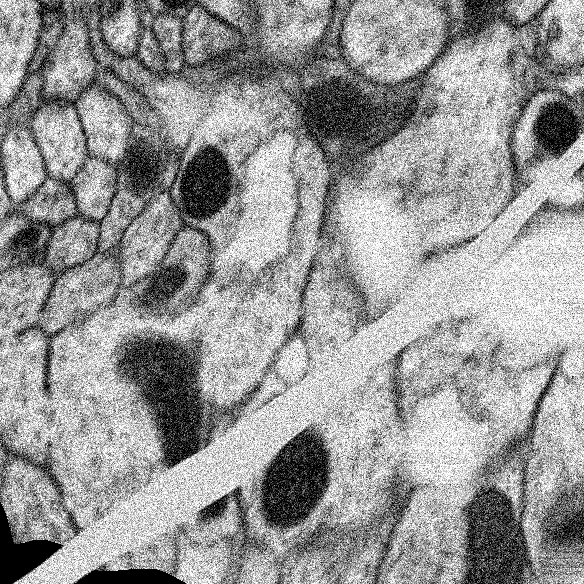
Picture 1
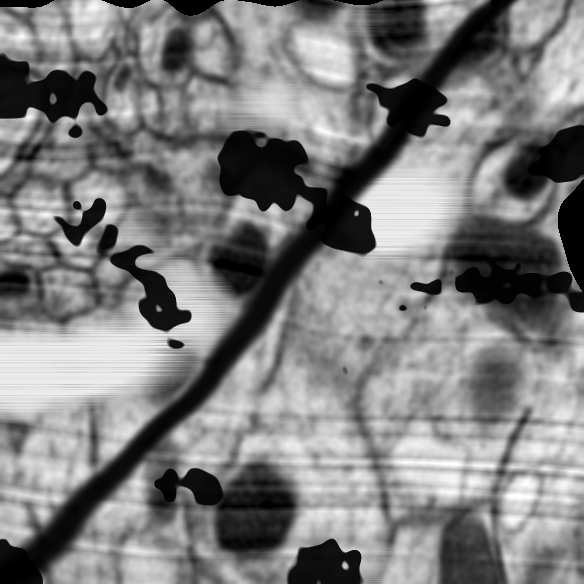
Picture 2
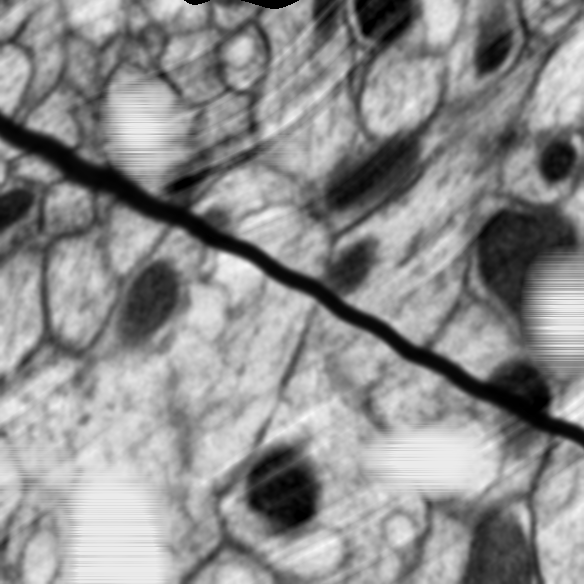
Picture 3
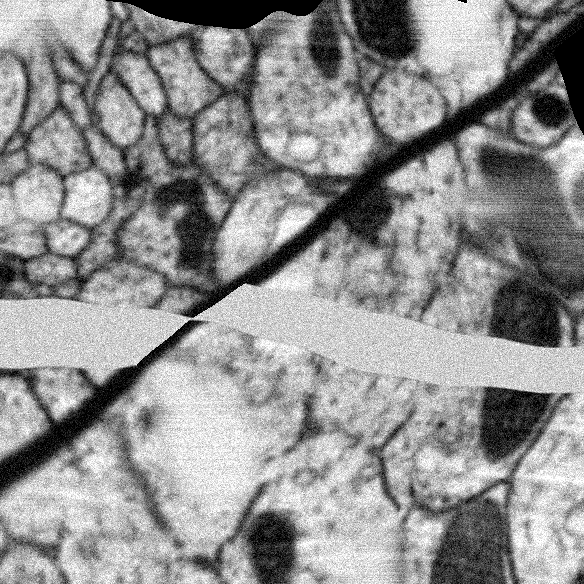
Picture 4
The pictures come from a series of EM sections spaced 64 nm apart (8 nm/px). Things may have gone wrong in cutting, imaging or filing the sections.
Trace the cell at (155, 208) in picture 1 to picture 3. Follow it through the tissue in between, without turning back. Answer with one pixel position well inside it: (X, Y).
(135, 227)

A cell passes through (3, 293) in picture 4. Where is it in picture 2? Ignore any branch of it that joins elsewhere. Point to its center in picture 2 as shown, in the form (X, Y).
(14, 291)

